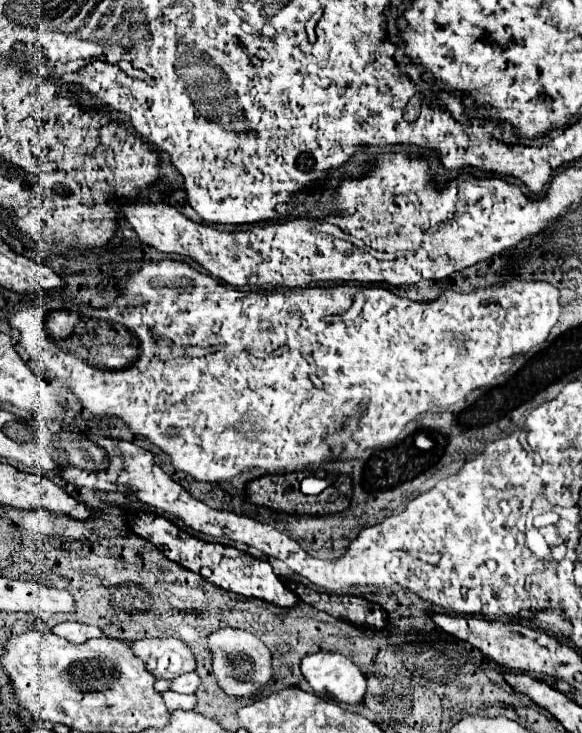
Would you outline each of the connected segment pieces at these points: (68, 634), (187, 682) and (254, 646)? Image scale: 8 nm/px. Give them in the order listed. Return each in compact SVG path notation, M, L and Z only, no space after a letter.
M60 623L52 629L54 635L64 637L72 643L84 643L94 637L102 637L102 629L94 625L84 625L84 623Z
M184 673L172 681L172 691L176 693L194 693L200 685L200 677L196 673Z
M240 629L214 631L208 637L208 645L214 653L214 675L218 679L218 685L230 697L250 697L256 691L260 691L260 687L264 687L274 675L270 663L272 655L268 647L248 631Z

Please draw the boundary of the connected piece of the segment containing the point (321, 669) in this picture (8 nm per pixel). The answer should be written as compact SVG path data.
M312 653L302 659L302 675L310 687L338 703L362 703L366 695L364 673L340 653Z

